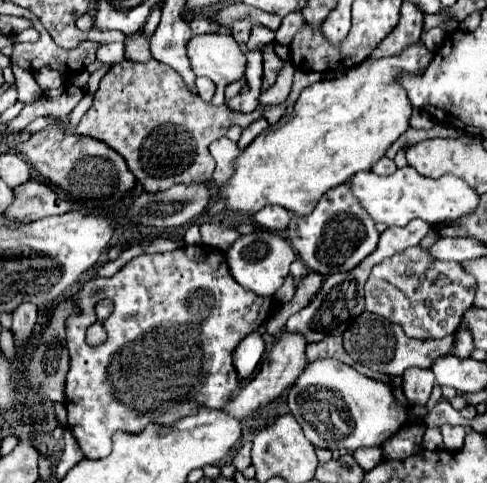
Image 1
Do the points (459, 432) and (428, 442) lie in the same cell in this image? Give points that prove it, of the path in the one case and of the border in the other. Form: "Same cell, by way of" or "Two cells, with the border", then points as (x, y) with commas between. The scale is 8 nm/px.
Two cells, with the border (440, 427), (443, 436), (444, 450)

